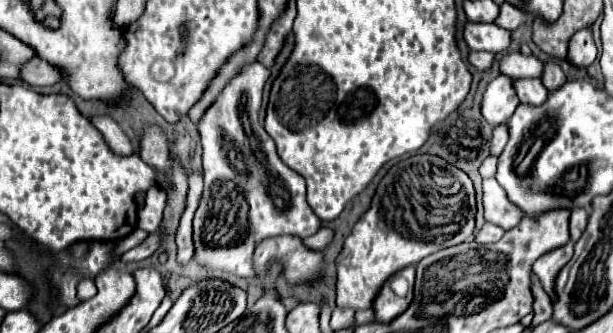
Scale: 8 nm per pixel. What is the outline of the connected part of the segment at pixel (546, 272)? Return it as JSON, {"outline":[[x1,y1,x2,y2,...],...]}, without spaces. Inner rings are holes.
{"outline":[[569,241,567,245,559,247,559,249,551,249,545,255,541,255,535,263,533,263,533,271,537,273,537,277,543,281,543,287,547,289,547,293,551,293,553,297,553,283,555,283,555,273,559,273,559,269,571,259,573,253,573,243]]}

